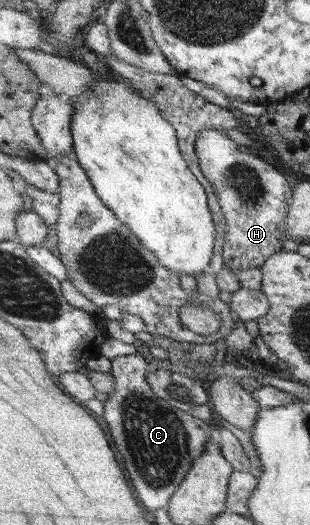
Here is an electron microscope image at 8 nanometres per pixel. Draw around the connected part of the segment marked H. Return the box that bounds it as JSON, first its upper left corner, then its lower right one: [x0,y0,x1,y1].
[195,128,293,270]

